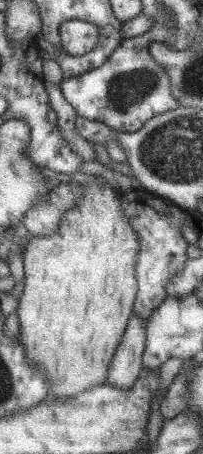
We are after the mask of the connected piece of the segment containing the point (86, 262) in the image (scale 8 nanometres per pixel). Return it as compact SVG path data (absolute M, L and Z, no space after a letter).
M92 182L84 188L84 196L78 200L76 208L66 212L66 217L62 220L62 228L58 234L52 236L33 236L30 247L26 251L26 271L25 289L18 307L20 318L20 335L26 343L29 357L36 368L42 366L43 371L51 376L51 383L55 383L55 389L51 392L48 400L70 400L72 397L80 397L84 393L96 391L102 385L109 381L110 368L113 367L114 357L121 349L122 341L125 340L126 333L133 321L135 308L140 293L138 282L138 255L140 255L142 240L134 224L130 224L130 218L124 212L122 198L118 198L118 189L110 184Z

